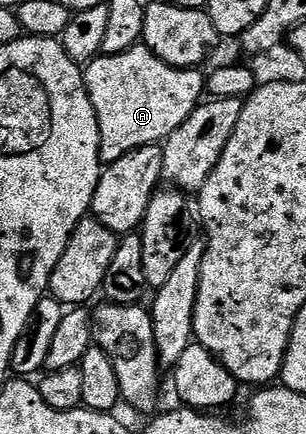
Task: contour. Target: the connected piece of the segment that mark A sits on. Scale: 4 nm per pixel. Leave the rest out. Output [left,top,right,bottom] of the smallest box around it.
[83,45,205,165]

